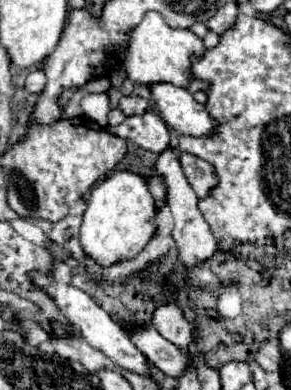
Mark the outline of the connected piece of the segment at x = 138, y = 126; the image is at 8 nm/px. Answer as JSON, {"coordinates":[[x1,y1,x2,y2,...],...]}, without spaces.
{"coordinates":[[154,112,130,116,122,124,118,124,118,128,110,126,108,132,120,138,134,140,140,148,150,150,154,154,162,154,166,148,170,148,170,130,166,122]]}

